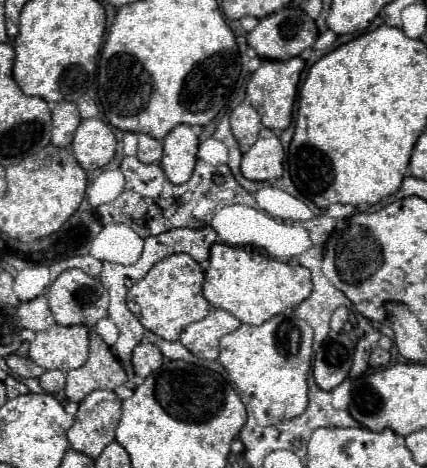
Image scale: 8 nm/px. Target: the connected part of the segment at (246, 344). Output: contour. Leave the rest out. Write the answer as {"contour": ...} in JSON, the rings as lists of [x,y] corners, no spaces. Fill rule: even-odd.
{"contour":[[[294,312],[276,314],[260,326],[242,324],[238,330],[220,338],[220,358],[218,360],[228,370],[244,404],[248,406],[250,414],[256,418],[258,424],[262,424],[262,426],[280,424],[306,410],[306,406],[308,406],[306,374],[310,370],[310,360],[312,360],[312,338],[314,338],[312,328],[304,320],[300,320]]]}

